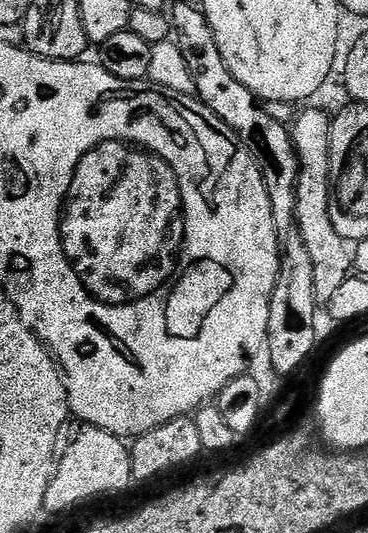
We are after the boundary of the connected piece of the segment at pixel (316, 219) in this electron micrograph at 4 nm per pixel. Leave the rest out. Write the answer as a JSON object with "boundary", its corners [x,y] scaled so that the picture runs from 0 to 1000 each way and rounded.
{"boundary":[[[832,203],[802,216],[793,231],[785,235],[788,259],[799,268],[799,280],[810,291],[810,345],[799,351],[799,407],[810,418],[815,432],[815,447],[826,447],[826,462],[837,462],[837,478],[848,484],[848,529],[859,544],[859,565],[867,572],[894,572],[902,552],[913,552],[913,544],[924,537],[924,529],[935,529],[957,516],[957,465],[954,460],[924,439],[913,439],[913,424],[902,424],[902,409],[897,407],[897,229],[899,220],[883,218],[864,203]]]}

